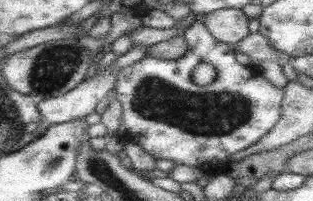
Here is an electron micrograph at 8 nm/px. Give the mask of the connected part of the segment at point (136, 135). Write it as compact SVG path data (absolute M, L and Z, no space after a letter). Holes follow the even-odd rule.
M192 22L183 29L182 36L187 48L178 59L160 60L144 56L144 59L116 73L113 89L121 103L116 137L124 144L140 145L154 159L168 159L176 165L197 167L204 173L220 173L225 170L233 153L252 145L278 121L283 89L262 79L257 67L237 63L232 47L216 41L202 22ZM198 63L206 63L214 69L212 83L202 87L192 83L192 69Z

